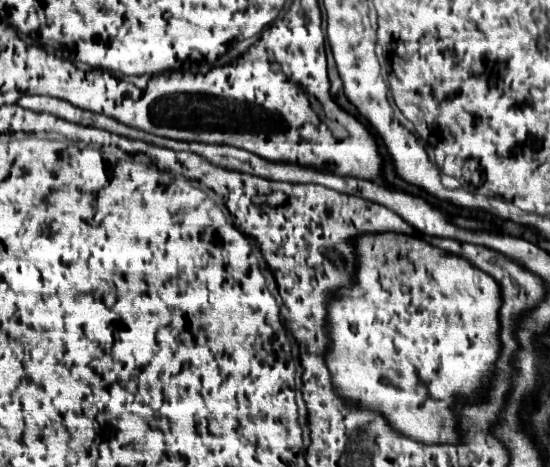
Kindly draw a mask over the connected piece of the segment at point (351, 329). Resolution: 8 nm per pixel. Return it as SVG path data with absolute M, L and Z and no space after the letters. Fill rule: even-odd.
M400 234L362 236L362 238L356 240L356 248L358 248L358 258L360 258L360 270L358 270L352 286L340 290L338 300L334 300L328 306L328 332L330 332L330 338L332 338L332 344L330 344L328 352L326 352L326 364L328 364L330 372L332 372L332 382L336 386L336 392L340 396L344 396L350 404L382 412L398 432L402 432L402 434L406 434L406 436L410 436L414 440L432 442L432 444L446 444L446 442L452 444L452 442L456 442L456 420L454 420L454 414L450 410L454 398L458 394L462 394L462 396L480 396L488 386L490 374L494 370L494 362L499 357L500 340L498 340L498 330L500 330L500 322L498 322L498 308L500 308L502 300L500 300L498 284L488 274L484 274L478 268L470 266L468 260L464 260L460 256L446 254L446 252L426 244L420 238L400 236Z

